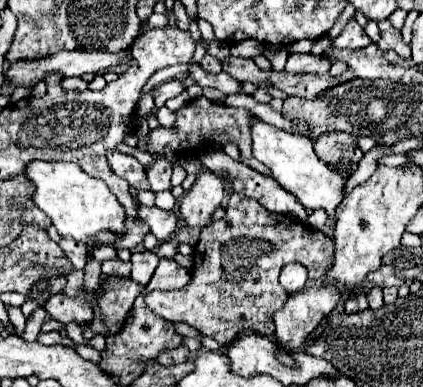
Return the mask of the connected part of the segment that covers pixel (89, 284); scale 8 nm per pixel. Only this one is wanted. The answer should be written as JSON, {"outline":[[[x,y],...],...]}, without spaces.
{"outline":[[[88,256],[86,266],[84,266],[84,288],[86,288],[88,292],[98,290],[98,286],[100,286],[100,278],[102,278],[102,272],[100,272],[100,262]]]}

